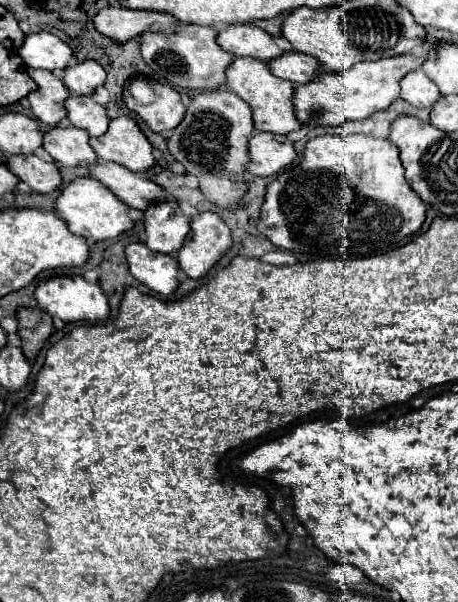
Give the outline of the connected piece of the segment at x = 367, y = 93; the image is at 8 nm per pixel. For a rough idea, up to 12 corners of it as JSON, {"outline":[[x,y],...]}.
{"outline":[[415,53],[295,89],[303,125],[361,121],[399,97]]}

